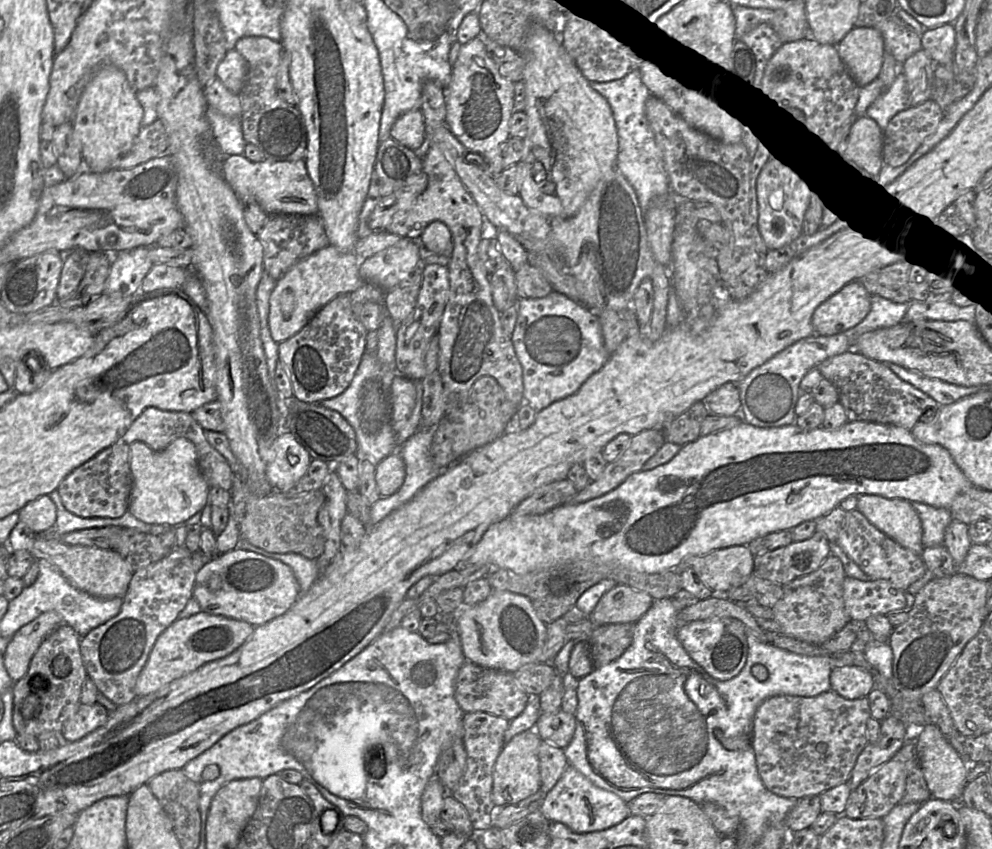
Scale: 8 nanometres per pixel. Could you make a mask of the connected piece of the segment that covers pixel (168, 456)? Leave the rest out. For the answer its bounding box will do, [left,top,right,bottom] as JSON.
[128,438,210,525]

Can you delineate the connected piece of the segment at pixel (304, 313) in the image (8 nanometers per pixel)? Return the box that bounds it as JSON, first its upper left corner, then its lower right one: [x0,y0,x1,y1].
[268,244,365,343]

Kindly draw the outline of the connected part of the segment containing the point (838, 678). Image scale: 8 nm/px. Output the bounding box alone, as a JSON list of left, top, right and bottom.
[830,666,876,700]

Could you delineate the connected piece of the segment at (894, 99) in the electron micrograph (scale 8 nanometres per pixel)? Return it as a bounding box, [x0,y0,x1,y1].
[865,73,908,132]

